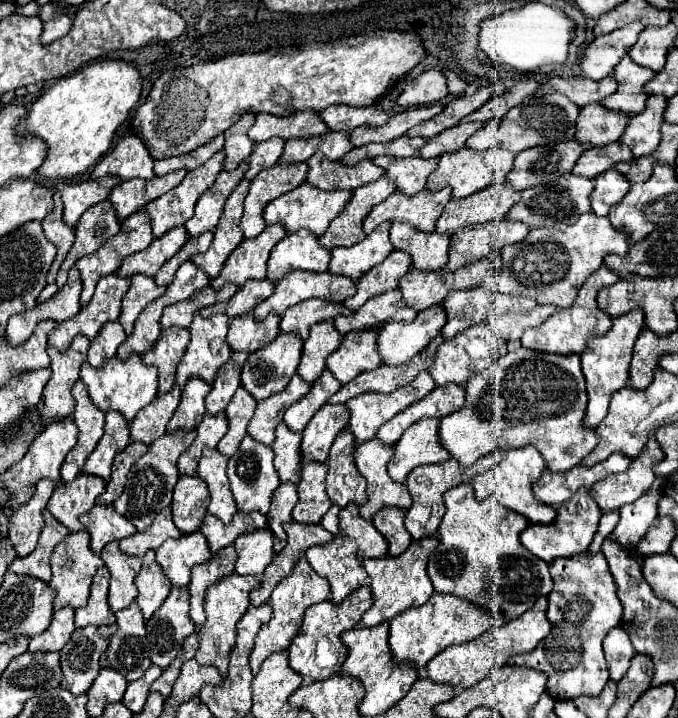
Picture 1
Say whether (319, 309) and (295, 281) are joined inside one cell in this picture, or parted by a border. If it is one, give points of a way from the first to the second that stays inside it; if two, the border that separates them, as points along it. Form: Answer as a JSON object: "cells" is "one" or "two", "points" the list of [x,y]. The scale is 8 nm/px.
{"cells":"two","points":[[281,317],[288,308],[304,300],[321,298],[332,304],[344,303]]}

